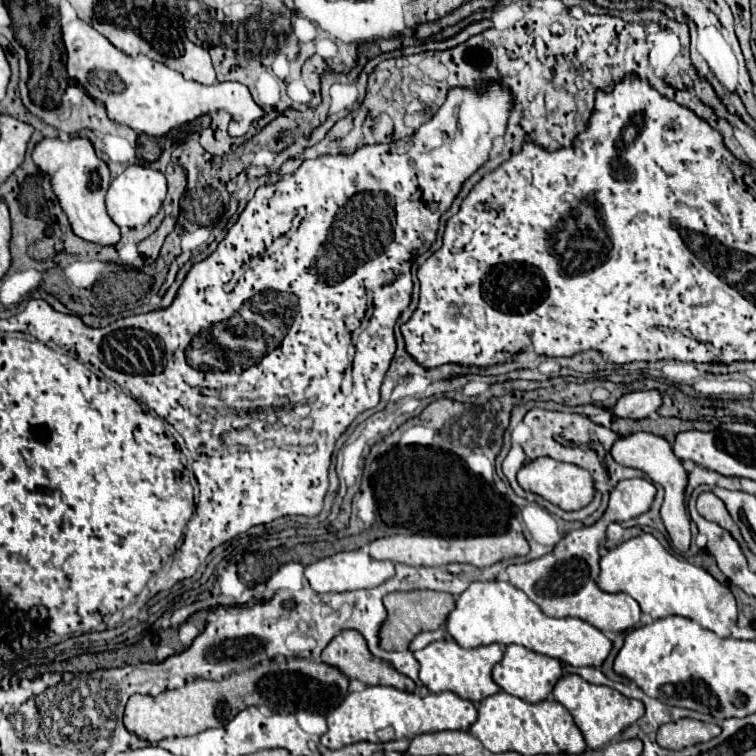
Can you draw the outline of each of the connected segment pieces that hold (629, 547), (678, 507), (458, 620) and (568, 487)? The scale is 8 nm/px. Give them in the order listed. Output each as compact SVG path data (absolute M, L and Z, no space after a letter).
M651 534L635 536L609 550L601 558L597 584L603 592L629 594L653 620L673 614L683 616L715 632L719 638L731 636L731 626L737 622L737 602L731 590L717 582L707 570L671 556Z
M637 432L625 438L619 438L613 444L611 456L621 464L621 466L629 466L629 468L637 468L641 472L645 472L655 484L661 484L665 488L665 500L661 506L661 518L665 522L665 530L673 542L673 546L681 552L689 550L691 544L691 519L687 508L685 508L685 488L687 488L687 470L683 468L681 460L673 454L671 444L655 434L647 434L647 432Z
M473 582L459 598L457 606L447 618L447 632L463 648L477 648L487 644L521 644L533 652L557 658L571 666L595 666L607 660L613 642L595 626L579 618L549 618L541 608L529 600L525 592L509 582Z
M537 458L529 464L525 464L519 474L517 480L521 484L523 490L533 492L545 500L549 500L551 504L559 506L561 510L573 512L573 510L581 510L585 508L593 496L595 496L595 488L593 488L593 478L587 470L575 466L575 464L565 464L565 462L557 462L553 458Z

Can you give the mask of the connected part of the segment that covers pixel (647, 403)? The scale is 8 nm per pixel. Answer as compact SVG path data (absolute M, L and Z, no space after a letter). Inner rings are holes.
M645 390L645 392L631 392L617 400L613 406L613 414L617 418L647 418L661 406L661 396L657 390Z

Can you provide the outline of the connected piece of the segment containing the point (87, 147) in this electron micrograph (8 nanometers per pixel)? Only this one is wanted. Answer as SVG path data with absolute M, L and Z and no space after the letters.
M83 136L69 140L43 138L33 150L33 160L43 172L51 176L51 184L55 184L55 194L59 196L59 204L63 204L63 210L71 220L73 232L89 242L115 246L121 238L119 226L109 218L105 210L105 192L109 188L111 176L107 164L95 154L91 140Z

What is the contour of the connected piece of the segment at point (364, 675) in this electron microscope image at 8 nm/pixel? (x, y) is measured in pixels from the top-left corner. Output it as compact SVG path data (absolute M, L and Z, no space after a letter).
M343 630L339 632L323 650L321 660L339 668L345 676L349 676L351 680L361 680L365 684L383 684L383 686L393 686L405 692L415 692L415 682L411 678L407 678L405 674L397 672L391 664L387 664L385 660L373 656L367 648L367 640L357 632L357 630Z

